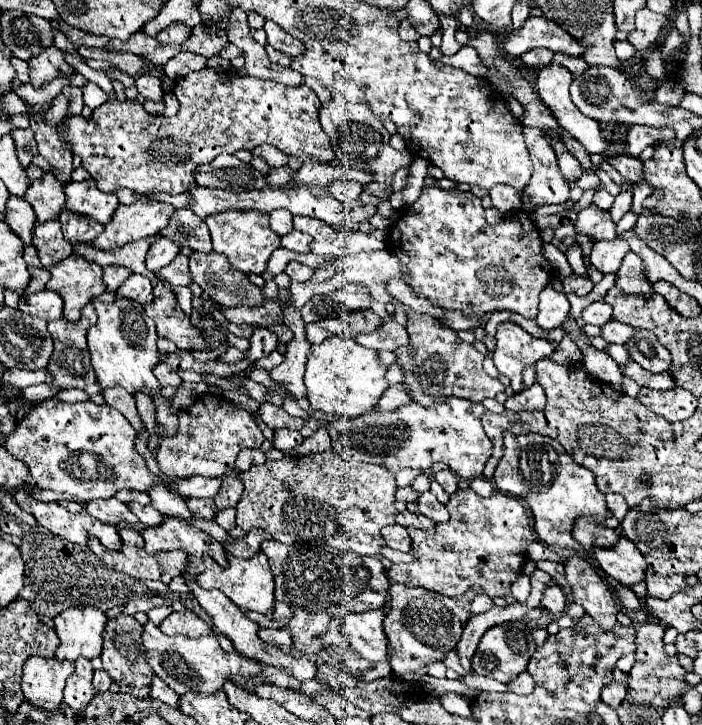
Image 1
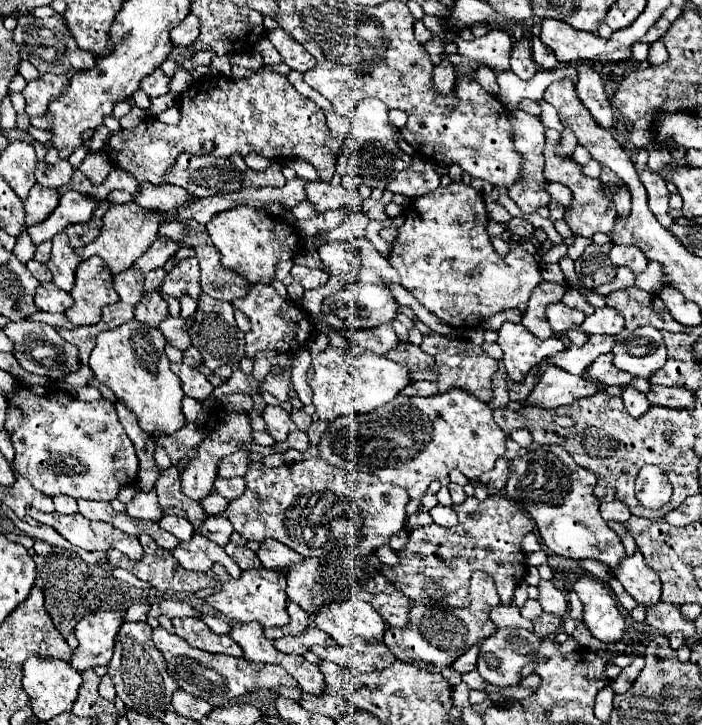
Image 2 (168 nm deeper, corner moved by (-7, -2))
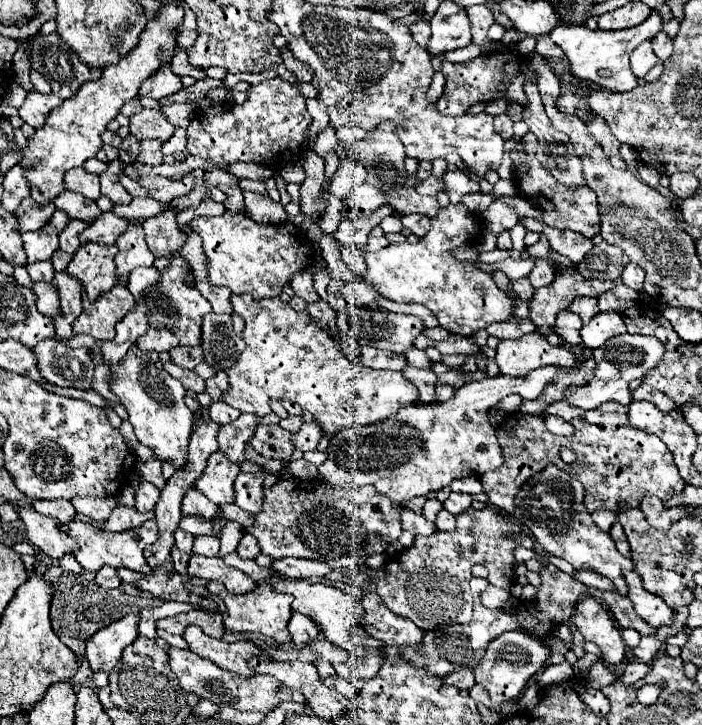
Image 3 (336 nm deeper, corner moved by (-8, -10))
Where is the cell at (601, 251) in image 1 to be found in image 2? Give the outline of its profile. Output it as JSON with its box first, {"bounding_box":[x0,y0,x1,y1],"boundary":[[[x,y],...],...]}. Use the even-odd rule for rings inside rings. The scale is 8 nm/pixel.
{"bounding_box":[608,244,648,274],"boundary":[[[614,244],[608,256],[610,256],[614,266],[628,266],[630,270],[636,270],[636,274],[644,272],[646,264],[648,264],[644,252],[638,246],[632,246],[632,244],[628,244],[628,246]]]}

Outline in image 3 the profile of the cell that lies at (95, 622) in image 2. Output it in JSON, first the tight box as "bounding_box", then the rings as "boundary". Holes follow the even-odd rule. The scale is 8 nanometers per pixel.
{"bounding_box":[85,614,139,672],"boundary":[[[129,614],[121,618],[121,622],[113,622],[113,626],[107,626],[105,630],[99,630],[97,634],[93,634],[93,638],[89,638],[85,656],[93,672],[111,672],[115,668],[123,650],[139,636],[137,624],[139,614]]]}

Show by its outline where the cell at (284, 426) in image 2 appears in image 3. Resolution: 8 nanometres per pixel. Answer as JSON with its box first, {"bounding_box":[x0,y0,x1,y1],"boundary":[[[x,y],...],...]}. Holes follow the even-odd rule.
{"bounding_box":[251,426,293,460],"boundary":[[[257,426],[251,438],[253,450],[269,460],[289,460],[293,454],[291,432],[283,430],[281,426]]]}

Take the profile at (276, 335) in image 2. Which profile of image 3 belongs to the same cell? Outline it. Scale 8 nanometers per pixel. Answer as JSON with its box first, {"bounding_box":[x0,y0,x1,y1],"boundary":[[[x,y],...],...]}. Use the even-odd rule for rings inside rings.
{"bounding_box":[221,294,419,434],"boundary":[[[249,294],[231,296],[231,304],[235,314],[245,320],[243,340],[245,350],[237,356],[235,364],[227,370],[229,376],[229,390],[221,396],[221,400],[239,412],[249,412],[255,416],[269,414],[267,400],[291,400],[299,404],[303,410],[311,412],[325,432],[337,434],[343,428],[351,426],[369,426],[375,422],[383,422],[397,414],[397,410],[405,404],[417,404],[419,392],[415,384],[411,384],[401,372],[391,370],[369,370],[363,364],[353,364],[339,348],[339,344],[319,328],[309,314],[295,312],[287,302],[281,298],[271,300],[255,300]]]}

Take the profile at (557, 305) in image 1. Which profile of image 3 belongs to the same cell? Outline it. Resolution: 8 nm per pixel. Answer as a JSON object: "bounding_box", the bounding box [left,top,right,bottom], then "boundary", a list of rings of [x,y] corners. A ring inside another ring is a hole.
{"bounding_box":[555,310,583,346],"boundary":[[[561,310],[561,314],[557,314],[557,324],[555,324],[555,334],[569,346],[579,346],[581,344],[581,330],[583,322],[577,314],[573,314],[571,310]]]}

